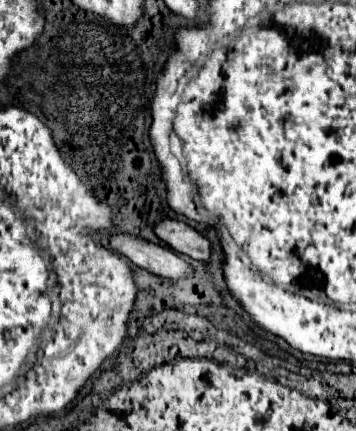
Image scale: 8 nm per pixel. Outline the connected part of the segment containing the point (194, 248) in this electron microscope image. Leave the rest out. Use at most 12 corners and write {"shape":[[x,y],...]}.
{"shape":[[162,220],[154,232],[172,250],[202,262],[212,242],[186,222]]}

